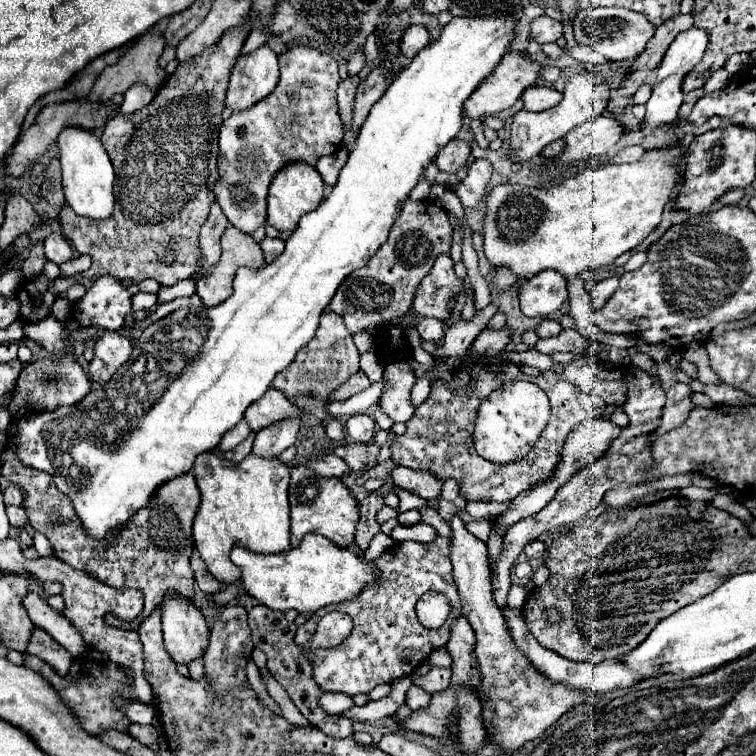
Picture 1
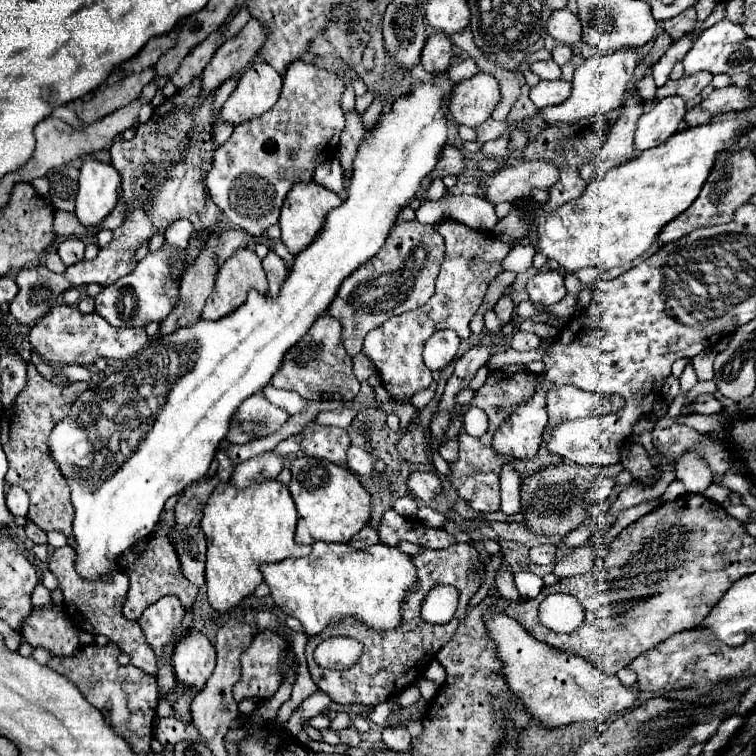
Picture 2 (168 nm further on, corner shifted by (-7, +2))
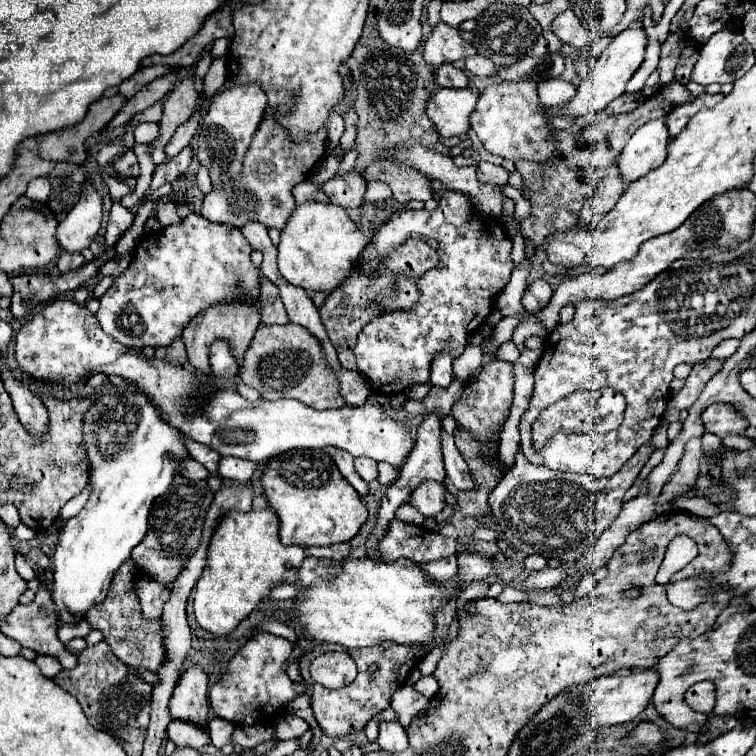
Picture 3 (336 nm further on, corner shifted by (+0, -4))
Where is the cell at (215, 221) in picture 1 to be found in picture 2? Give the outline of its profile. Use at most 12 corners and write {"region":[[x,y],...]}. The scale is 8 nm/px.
{"region":[[218,234],[180,280],[162,334],[200,318],[218,272]]}

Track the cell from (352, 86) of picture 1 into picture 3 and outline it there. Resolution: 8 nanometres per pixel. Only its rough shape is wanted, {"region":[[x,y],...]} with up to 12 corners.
{"region":[[349,172],[323,186],[335,206],[357,208],[363,202],[363,176]]}

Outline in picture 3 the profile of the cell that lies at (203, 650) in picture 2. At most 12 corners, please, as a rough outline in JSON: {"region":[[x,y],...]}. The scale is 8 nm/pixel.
{"region":[[191,666],[173,690],[169,716],[207,728],[207,674]]}

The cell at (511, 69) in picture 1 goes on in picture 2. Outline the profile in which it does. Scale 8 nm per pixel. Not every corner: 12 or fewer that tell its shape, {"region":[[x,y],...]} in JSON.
{"region":[[478,72],[454,86],[450,114],[476,128],[502,100],[492,74]]}

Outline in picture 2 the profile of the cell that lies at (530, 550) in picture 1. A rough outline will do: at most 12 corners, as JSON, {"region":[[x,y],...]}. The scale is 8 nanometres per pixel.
{"region":[[556,546],[530,548],[530,562],[552,564]]}

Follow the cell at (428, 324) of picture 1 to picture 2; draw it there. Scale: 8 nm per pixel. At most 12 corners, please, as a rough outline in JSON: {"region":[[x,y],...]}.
{"region":[[436,330],[424,346],[430,370],[442,370],[458,354],[454,330]]}

